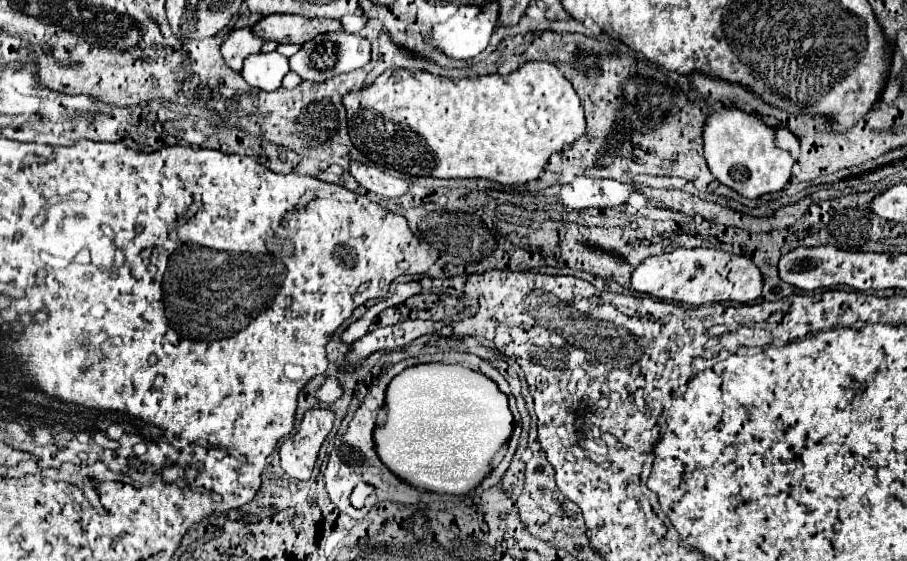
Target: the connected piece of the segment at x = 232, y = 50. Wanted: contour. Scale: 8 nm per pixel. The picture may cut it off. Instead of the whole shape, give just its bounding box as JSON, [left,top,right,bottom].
[221,27,265,71]

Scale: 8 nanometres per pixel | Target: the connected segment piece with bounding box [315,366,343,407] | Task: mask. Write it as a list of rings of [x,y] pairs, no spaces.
[[[340,366],[337,375],[328,377],[325,383],[315,391],[315,399],[317,399],[319,405],[329,407],[329,405],[333,405],[337,399],[341,399],[341,395],[343,395],[343,386],[337,379],[342,373],[341,370],[342,367]]]

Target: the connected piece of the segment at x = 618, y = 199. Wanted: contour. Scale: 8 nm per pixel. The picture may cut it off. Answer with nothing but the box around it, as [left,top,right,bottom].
[563,177,637,209]

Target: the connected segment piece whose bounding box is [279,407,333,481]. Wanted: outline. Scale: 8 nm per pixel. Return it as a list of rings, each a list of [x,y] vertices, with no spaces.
[[[317,407],[317,409],[307,411],[303,423],[299,425],[299,431],[297,431],[291,439],[285,439],[283,445],[281,445],[281,449],[279,449],[283,471],[285,471],[287,475],[295,477],[295,479],[301,479],[301,481],[309,479],[309,477],[311,477],[311,471],[313,471],[313,465],[315,465],[315,461],[317,461],[317,453],[319,453],[319,449],[321,449],[325,437],[329,435],[331,427],[333,427],[333,413],[331,413],[331,409],[321,409],[321,407]]]

